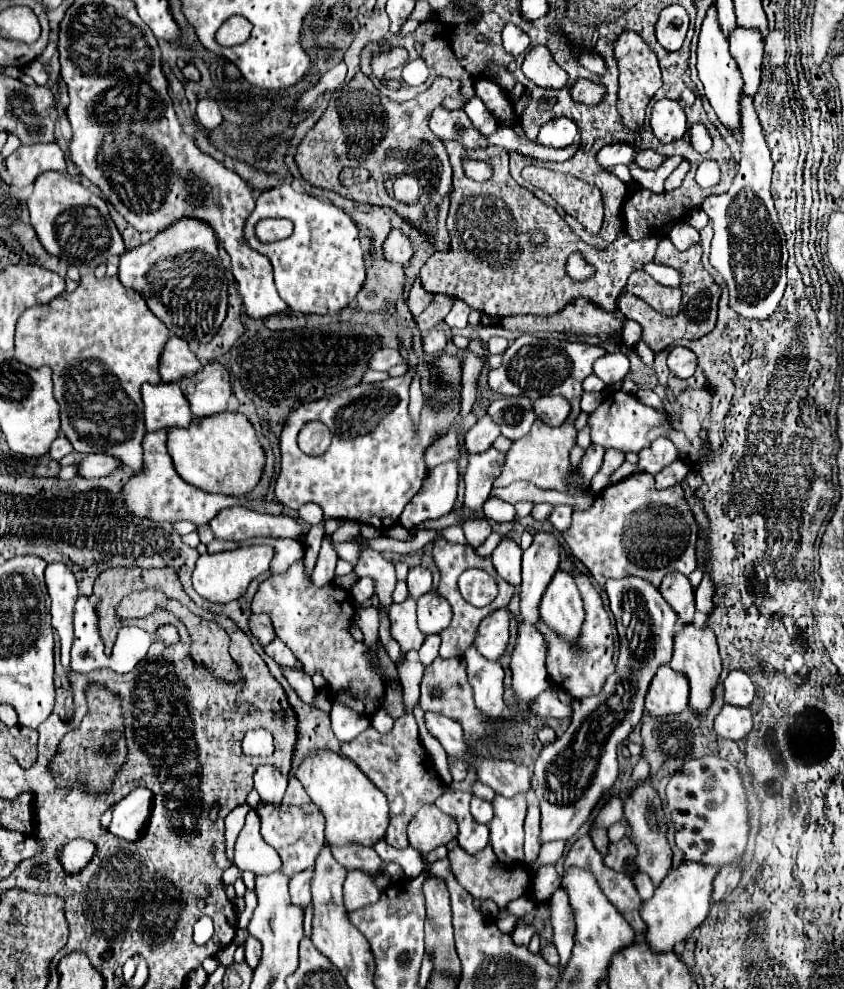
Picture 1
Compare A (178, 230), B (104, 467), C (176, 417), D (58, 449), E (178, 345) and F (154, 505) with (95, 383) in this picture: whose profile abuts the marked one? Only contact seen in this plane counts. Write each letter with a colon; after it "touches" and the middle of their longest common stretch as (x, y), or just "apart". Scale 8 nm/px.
A: touches (145, 302)
B: touches (103, 453)
C: touches (142, 401)
D: touches (67, 439)
E: touches (160, 358)
F: touches (142, 454)

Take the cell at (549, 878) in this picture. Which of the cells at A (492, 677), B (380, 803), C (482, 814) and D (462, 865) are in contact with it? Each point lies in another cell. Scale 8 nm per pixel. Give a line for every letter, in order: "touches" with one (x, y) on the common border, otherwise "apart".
A: apart
B: apart
C: apart
D: touches (532, 884)

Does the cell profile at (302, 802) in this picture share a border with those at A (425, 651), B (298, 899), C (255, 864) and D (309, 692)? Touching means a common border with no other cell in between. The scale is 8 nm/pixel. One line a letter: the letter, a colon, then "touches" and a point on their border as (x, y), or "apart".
A: apart
B: touches (301, 871)
C: touches (265, 839)
D: apart

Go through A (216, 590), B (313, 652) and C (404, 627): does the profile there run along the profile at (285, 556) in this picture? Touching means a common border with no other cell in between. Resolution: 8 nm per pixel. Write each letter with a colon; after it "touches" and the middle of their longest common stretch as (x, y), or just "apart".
A: touches (273, 555)
B: touches (286, 570)
C: apart

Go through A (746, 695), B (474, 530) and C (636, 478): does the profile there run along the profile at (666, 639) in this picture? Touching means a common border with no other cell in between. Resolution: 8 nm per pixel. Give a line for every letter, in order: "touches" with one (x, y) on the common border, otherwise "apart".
A: apart
B: apart
C: touches (634, 575)

